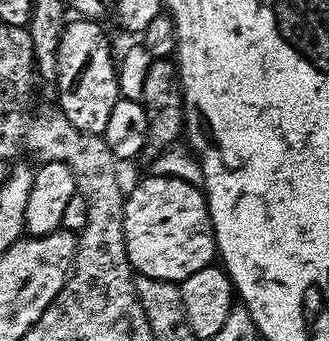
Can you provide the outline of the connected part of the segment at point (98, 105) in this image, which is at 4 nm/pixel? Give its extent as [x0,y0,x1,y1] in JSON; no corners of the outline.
[57,18,120,134]

